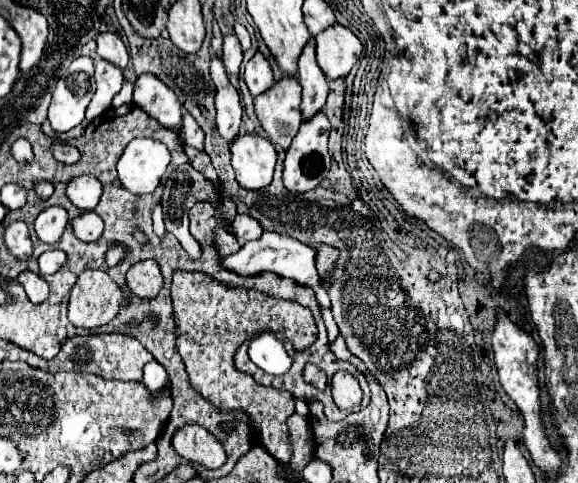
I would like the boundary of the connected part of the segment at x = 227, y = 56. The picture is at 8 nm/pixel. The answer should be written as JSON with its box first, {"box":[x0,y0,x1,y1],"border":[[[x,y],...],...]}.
{"box":[223,33,243,75],"border":[[[235,33],[225,35],[223,37],[223,63],[225,63],[227,73],[237,75],[241,61],[243,61],[243,51],[241,51],[239,39],[235,37]]]}

